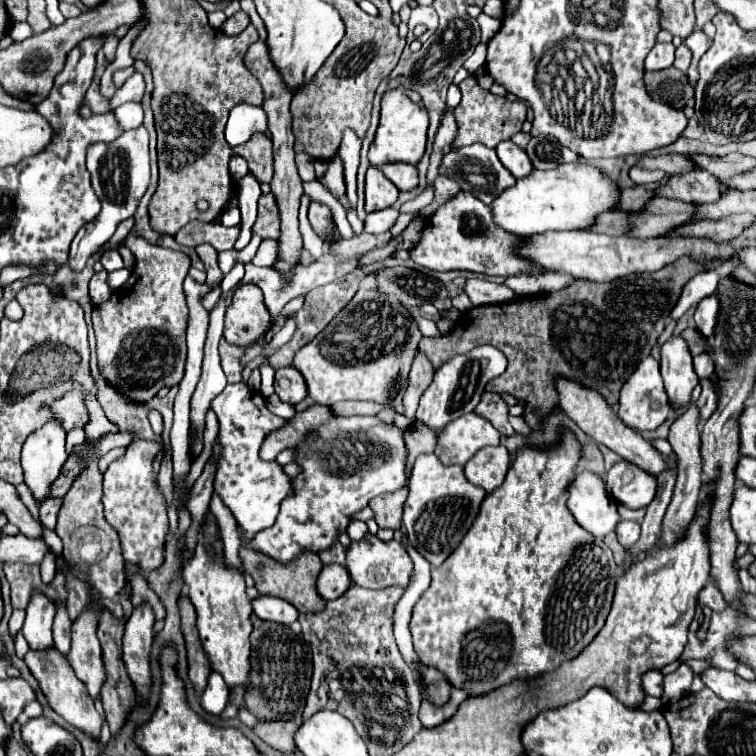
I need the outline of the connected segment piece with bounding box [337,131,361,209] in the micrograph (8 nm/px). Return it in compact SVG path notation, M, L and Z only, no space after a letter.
M345 131L343 143L339 147L339 157L343 161L343 171L345 171L345 183L347 183L347 199L351 209L357 205L357 187L355 187L355 177L357 177L357 167L359 167L359 149L361 149L361 139L355 137L353 131Z

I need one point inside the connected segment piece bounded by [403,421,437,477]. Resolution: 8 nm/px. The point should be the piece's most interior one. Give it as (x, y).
(418, 440)

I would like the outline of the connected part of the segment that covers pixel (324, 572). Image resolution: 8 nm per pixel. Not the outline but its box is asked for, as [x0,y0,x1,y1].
[317,565,351,601]

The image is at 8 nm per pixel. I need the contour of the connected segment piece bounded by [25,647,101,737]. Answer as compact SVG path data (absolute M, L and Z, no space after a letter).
M49 647L45 651L33 651L29 649L25 655L25 663L31 669L31 673L35 675L35 679L39 681L43 693L49 699L49 705L71 725L83 729L85 733L99 737L99 729L101 729L101 717L93 707L93 699L89 695L89 691L85 689L85 683L79 681L79 677L73 673L73 667L69 665L67 657L57 649L57 647Z

